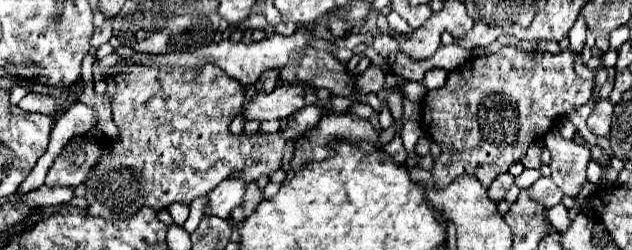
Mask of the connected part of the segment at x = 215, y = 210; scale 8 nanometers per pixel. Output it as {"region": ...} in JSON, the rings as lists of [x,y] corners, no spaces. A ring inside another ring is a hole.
{"region":[[[230,177],[230,179],[222,181],[216,189],[212,189],[208,193],[204,215],[228,219],[230,209],[234,209],[236,205],[242,203],[244,191],[246,191],[246,185],[244,185],[244,181],[240,181],[240,177]]]}

